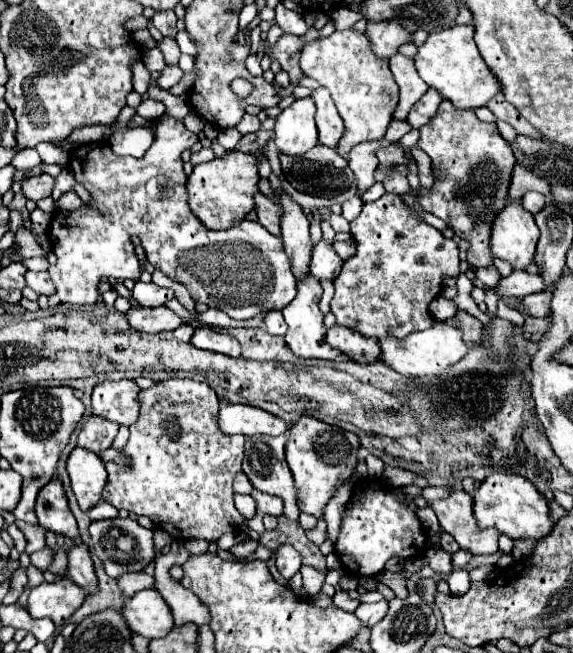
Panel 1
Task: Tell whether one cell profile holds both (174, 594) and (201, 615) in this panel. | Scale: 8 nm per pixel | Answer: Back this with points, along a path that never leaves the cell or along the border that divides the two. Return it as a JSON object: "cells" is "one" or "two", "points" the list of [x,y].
{"cells":"one","points":[[188,606]]}

